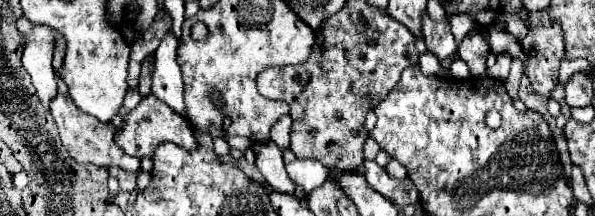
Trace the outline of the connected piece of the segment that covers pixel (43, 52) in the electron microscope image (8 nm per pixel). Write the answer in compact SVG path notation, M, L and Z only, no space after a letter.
M21 17L16 26L25 35L25 51L23 51L23 67L33 79L39 101L49 109L51 97L57 93L57 79L53 73L53 47L55 33L47 25L35 25L29 19Z

